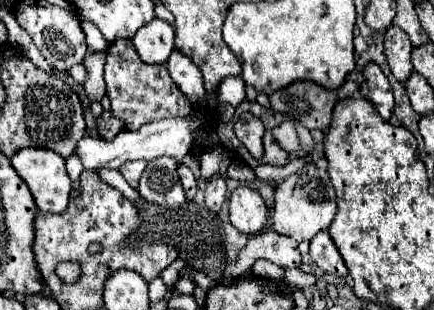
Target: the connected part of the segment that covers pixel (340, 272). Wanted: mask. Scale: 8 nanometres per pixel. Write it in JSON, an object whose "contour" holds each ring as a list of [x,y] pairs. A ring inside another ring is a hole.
{"contour":[[[329,231],[325,233],[317,233],[317,237],[311,239],[311,249],[309,255],[313,259],[313,263],[323,269],[325,273],[337,275],[337,277],[347,277],[347,267],[333,243],[333,239],[329,237]]]}

